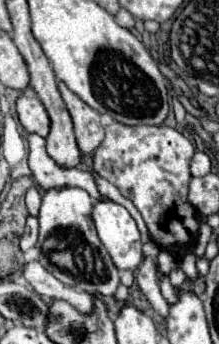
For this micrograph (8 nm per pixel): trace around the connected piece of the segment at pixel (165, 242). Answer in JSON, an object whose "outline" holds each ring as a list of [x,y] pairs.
{"outline":[[[123,123],[107,125],[105,139],[93,153],[93,169],[139,209],[153,243],[177,261],[191,253],[191,243],[197,239],[201,227],[201,219],[187,199],[193,177],[189,171],[193,153],[193,143],[177,129],[167,125],[129,127]]]}

